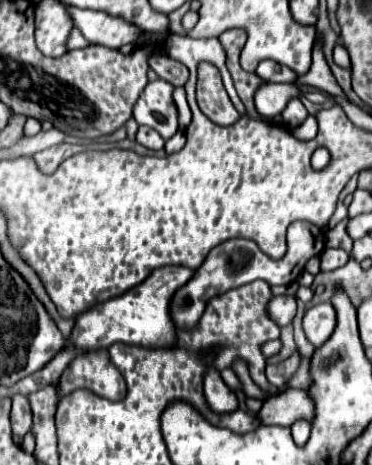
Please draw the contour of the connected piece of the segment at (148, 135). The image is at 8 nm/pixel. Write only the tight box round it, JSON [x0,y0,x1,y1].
[137,126,165,150]

